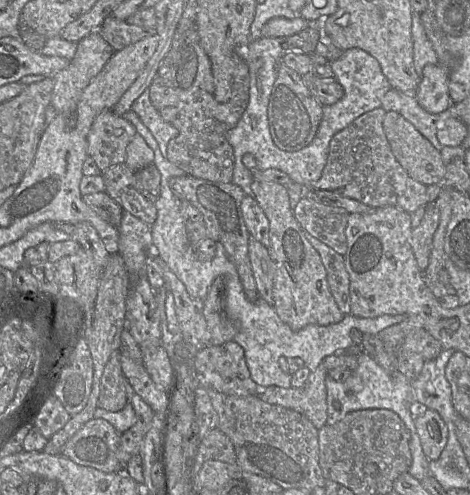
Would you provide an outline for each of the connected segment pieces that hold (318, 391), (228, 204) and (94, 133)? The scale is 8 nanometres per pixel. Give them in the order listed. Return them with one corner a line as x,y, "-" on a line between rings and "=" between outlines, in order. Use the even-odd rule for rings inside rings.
337,350
336,353
324,358
320,365
310,372
309,377
302,386
282,388
270,385
268,387
259,387
258,396
265,402
290,408
301,413
319,430
327,424
327,389
325,378
328,375
328,371
335,367
349,367
351,371
354,371
358,366
358,357
359,354
349,354
347,350
=
188,174
172,177
169,180
169,186
178,200
188,201
202,214
207,237
223,245
229,260
237,270
247,299
255,301
259,294
248,255
250,234
241,211
241,202
246,196
245,192
233,182
212,182
=
113,110
101,112
87,135
87,154
101,172
125,163
126,149
137,134
135,126

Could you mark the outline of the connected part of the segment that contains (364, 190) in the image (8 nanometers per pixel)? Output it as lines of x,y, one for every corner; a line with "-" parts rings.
376,108
356,118
335,134
329,156
319,180
306,184
306,190
318,195
347,197
372,208
393,206
408,213
429,203
427,186
412,179
396,160
383,130
386,111

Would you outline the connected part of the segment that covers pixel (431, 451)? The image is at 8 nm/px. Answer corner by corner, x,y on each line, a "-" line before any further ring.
427,409
415,417
415,428
427,459
437,460
448,440
448,429
441,415
434,409

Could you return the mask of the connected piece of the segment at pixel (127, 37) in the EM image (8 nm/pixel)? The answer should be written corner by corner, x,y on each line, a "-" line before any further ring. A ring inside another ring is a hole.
109,15
99,28
102,37
116,51
152,35
157,35
156,28
140,27
128,24

